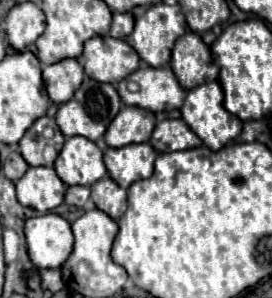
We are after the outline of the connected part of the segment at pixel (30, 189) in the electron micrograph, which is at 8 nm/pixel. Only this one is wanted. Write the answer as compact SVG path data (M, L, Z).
M36 166L16 182L16 196L22 206L38 212L48 212L64 202L66 184L58 178L54 168Z

